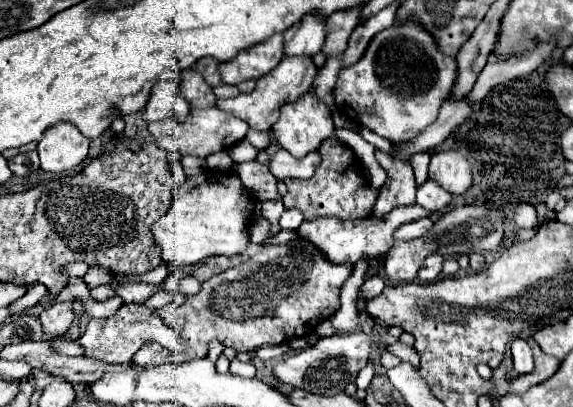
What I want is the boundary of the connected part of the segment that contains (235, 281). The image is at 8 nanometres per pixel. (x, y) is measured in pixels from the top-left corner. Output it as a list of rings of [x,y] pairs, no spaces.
[[[295,238],[283,246],[263,246],[259,254],[249,258],[247,262],[233,266],[221,274],[211,276],[207,282],[203,282],[203,288],[199,294],[189,296],[185,304],[167,304],[157,314],[171,326],[189,346],[201,346],[205,348],[211,340],[221,340],[225,346],[231,346],[239,352],[257,350],[263,344],[283,344],[287,340],[299,336],[307,336],[313,332],[313,328],[323,318],[331,318],[341,302],[339,292],[345,280],[351,276],[353,266],[333,266],[321,250],[317,252],[317,246],[311,242],[305,242],[305,238]]]

